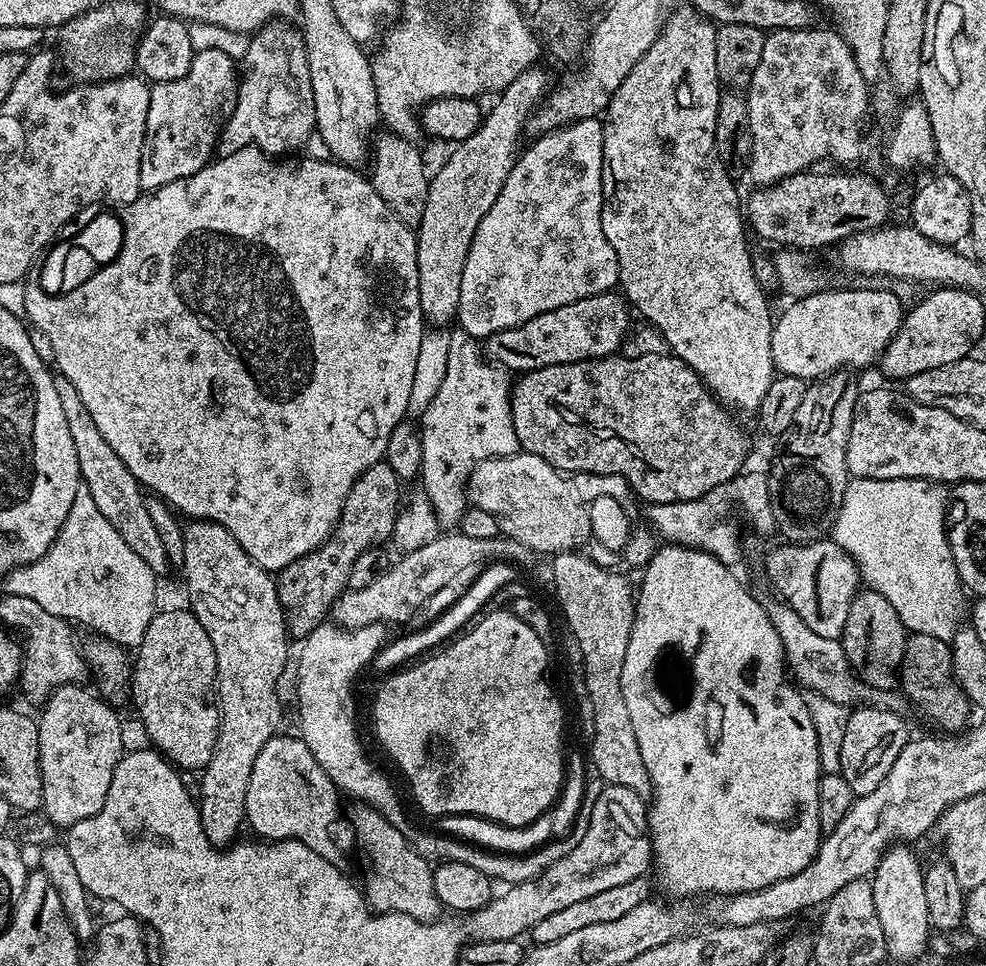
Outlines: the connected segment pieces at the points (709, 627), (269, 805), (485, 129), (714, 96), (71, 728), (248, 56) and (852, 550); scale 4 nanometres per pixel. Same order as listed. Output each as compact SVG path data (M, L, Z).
M681 544L660 546L652 559L643 565L644 577L634 596L636 617L630 646L626 646L626 662L622 662L622 692L626 698L626 710L630 710L630 718L634 722L634 738L638 738L638 750L642 750L642 762L646 762L646 774L650 774L652 783L648 831L652 838L654 872L656 868L656 880L661 890L676 896L672 898L707 897L709 894L737 896L768 888L806 870L815 858L822 839L818 822L818 782L822 773L814 725L803 702L801 689L786 675L784 647L768 616L768 608L760 605L744 589L743 582L732 571L729 565L701 548L685 548Z
M277 734L262 746L258 758L254 758L254 770L250 770L250 786L246 790L246 817L247 827L252 827L257 832L257 837L268 842L278 840L297 840L310 850L322 854L322 858L336 862L339 861L340 844L332 831L340 820L341 793L337 786L322 770L322 766L315 761L314 754L310 752L309 746L299 735L284 736Z
M533 66L518 76L504 88L503 92L495 97L496 105L487 109L486 115L481 119L480 129L470 138L459 141L456 148L448 156L448 161L437 172L431 173L426 194L426 210L422 210L422 222L415 229L416 234L416 261L418 262L418 298L422 302L425 321L432 326L447 325L447 320L457 319L456 307L462 286L462 270L466 266L466 258L470 254L470 242L474 242L474 234L478 230L478 222L494 206L494 198L502 194L502 186L516 165L518 153L521 151L520 135L526 132L528 117L540 107L545 96L550 91L548 76Z
M680 6L673 11L664 23L663 30L654 38L654 46L642 54L642 58L626 74L622 86L612 95L606 111L602 116L604 126L604 169L602 170L602 230L606 234L606 242L614 246L614 254L620 267L619 287L629 305L641 312L643 319L652 327L658 329L664 337L664 343L670 349L671 355L677 356L694 374L700 376L708 391L729 409L740 412L755 413L760 407L762 398L766 398L766 390L770 390L770 382L774 378L776 367L772 361L772 326L774 312L768 309L769 297L760 288L754 278L754 268L751 265L753 249L748 249L748 240L744 237L746 220L742 215L742 196L736 193L732 180L728 177L729 169L723 160L716 155L716 119L720 109L722 85L716 69L716 30L717 25L707 16L700 15L694 8Z
M63 684L53 692L38 716L38 754L42 770L42 812L57 829L67 830L86 818L94 818L106 802L110 782L120 757L125 755L124 736L120 733L117 709L101 700L95 691L87 692L80 684Z
M276 18L271 22L259 28L257 32L248 41L248 52L245 53L242 59L242 75L238 80L238 87L236 90L236 105L232 111L232 116L227 124L220 129L220 138L216 141L215 155L217 157L229 156L243 148L261 148L263 152L267 152L273 158L284 158L292 152L295 148L303 149L307 145L308 140L316 132L316 111L314 110L314 90L310 86L310 66L308 65L308 55L304 49L304 38L299 27L291 28L291 23L285 22L283 19Z
M852 478L848 481L838 518L832 523L830 533L832 541L843 552L850 554L850 558L856 563L861 581L871 591L882 594L882 598L886 598L886 602L890 602L890 606L898 610L898 618L902 618L909 633L921 632L947 641L951 641L961 623L960 603L966 597L948 541L946 521L949 507L949 489L935 480Z

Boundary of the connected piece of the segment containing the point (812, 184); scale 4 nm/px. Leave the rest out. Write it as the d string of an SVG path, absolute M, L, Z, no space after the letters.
M809 170L807 172L799 172L785 180L779 180L776 184L760 186L755 189L756 193L746 200L746 220L752 228L764 240L769 240L772 244L782 244L778 246L787 246L792 250L811 250L810 248L824 248L827 244L833 246L839 245L848 236L853 236L859 232L871 232L877 228L885 227L889 223L888 220L888 196L884 193L884 188L876 180L871 180L868 176L843 176L842 173L836 172L833 176L819 176L819 171Z

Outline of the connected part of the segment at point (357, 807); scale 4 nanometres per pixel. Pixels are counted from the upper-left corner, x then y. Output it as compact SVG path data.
M364 803L352 804L352 828L356 831L356 844L364 851L372 872L364 876L362 895L374 912L397 912L419 920L439 920L442 905L434 890L433 865L418 854L415 846L401 830L392 826L378 812Z

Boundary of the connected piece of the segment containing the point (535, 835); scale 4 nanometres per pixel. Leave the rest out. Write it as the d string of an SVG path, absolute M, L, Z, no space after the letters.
M578 752L569 753L566 760L566 766L572 774L570 774L570 782L568 782L568 794L566 797L559 797L556 803L547 809L542 815L540 815L534 822L526 824L522 827L510 827L507 824L500 824L496 821L483 819L480 816L458 816L455 814L446 814L439 817L437 820L439 828L437 828L443 835L471 843L477 847L488 849L496 853L505 853L508 855L523 855L534 851L540 846L546 844L550 839L559 839L570 832L575 819L578 816L579 808L581 806L581 800L583 798L583 790L586 784L586 773L585 773L586 760L582 758Z

